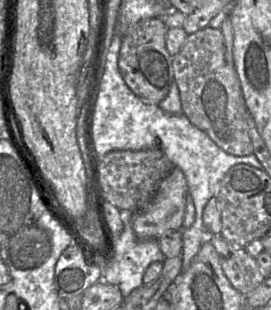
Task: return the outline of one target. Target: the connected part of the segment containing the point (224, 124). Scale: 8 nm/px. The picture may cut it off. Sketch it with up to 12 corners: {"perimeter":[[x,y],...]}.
{"perimeter":[[221,29],[172,57],[183,114],[223,151],[253,153]]}

